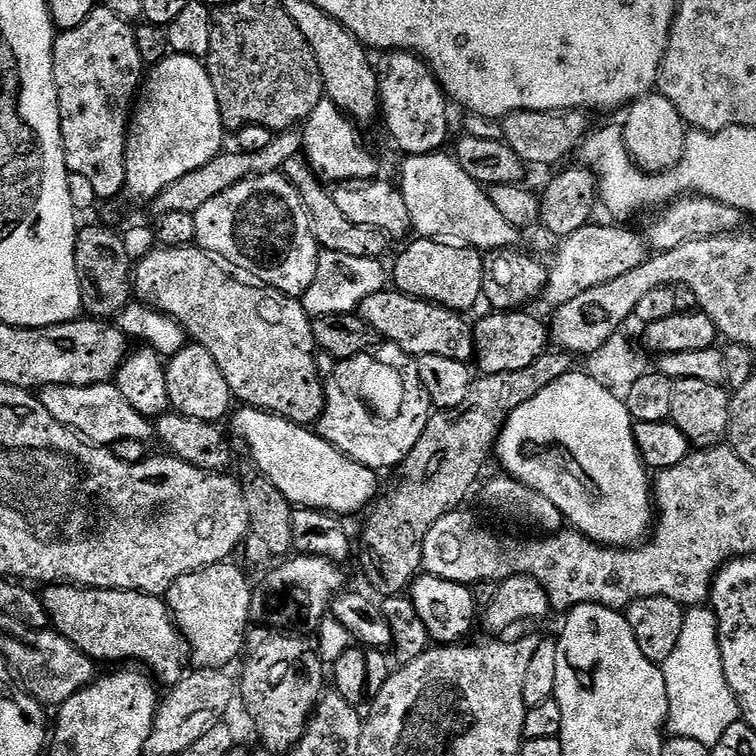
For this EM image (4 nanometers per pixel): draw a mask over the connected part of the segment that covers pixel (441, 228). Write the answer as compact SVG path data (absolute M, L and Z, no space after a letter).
M447 151L431 152L421 156L404 156L404 165L400 168L400 180L398 187L402 198L406 200L406 210L410 210L410 222L412 232L421 240L433 240L446 246L458 246L459 248L474 248L481 254L497 252L499 248L515 249L522 236L521 229L510 226L506 218L494 206L489 189L483 184L474 182L462 166L458 166L455 155Z

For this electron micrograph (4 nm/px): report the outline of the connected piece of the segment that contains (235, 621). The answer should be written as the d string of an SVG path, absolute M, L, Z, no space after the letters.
M233 562L215 564L178 578L166 593L166 603L179 629L185 637L224 636L224 656L232 660L243 653L246 637L250 631L248 620L252 615L253 585L248 576Z

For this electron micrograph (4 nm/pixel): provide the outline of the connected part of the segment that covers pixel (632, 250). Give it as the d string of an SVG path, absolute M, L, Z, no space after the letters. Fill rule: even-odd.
M593 222L582 226L582 230L574 230L574 234L559 241L560 249L557 250L552 264L550 260L546 285L546 297L548 296L552 306L570 302L570 298L578 298L578 294L586 294L586 290L602 286L629 270L634 270L634 266L642 266L642 262L648 259L650 248L641 237L640 241L634 233L626 229L628 227L612 224Z

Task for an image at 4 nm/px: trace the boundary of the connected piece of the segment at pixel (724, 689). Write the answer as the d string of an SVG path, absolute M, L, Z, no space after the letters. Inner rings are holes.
M692 606L684 613L682 622L682 634L678 634L678 644L674 646L674 652L662 665L664 681L666 682L666 698L668 699L668 718L666 728L672 736L690 738L694 742L702 742L709 746L718 742L730 726L737 723L740 716L740 706L736 696L730 690L726 682L726 674L722 670L722 654L718 646L718 628L716 615L708 606Z

